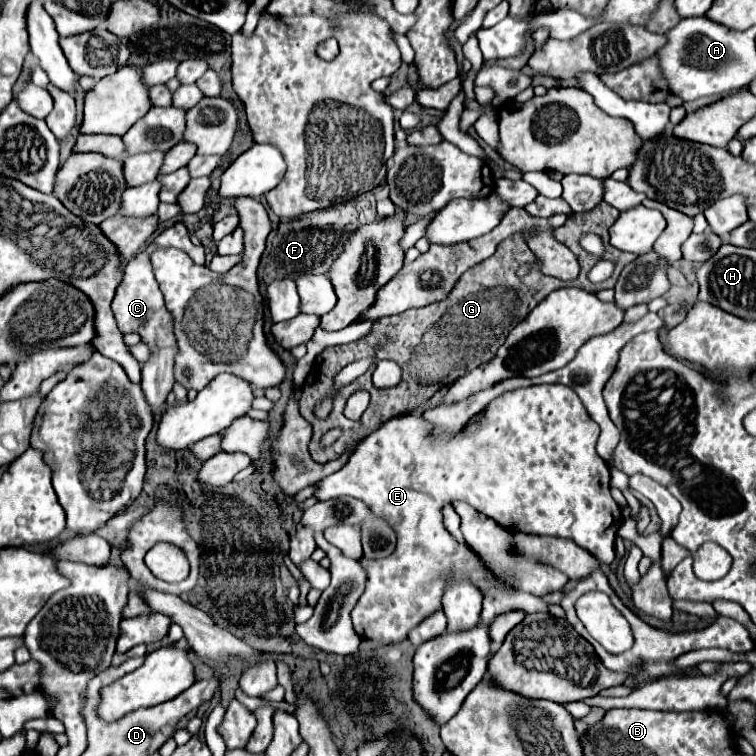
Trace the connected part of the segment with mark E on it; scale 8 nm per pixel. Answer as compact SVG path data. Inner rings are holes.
M540 384L520 388L496 398L484 410L484 418L478 424L448 438L428 438L428 422L414 414L392 418L384 422L382 428L364 438L338 472L322 478L316 484L314 494L318 501L340 498L344 494L360 498L398 534L398 546L392 556L376 561L364 557L360 559L368 580L364 594L358 598L352 610L352 624L356 634L378 644L396 644L406 640L408 632L416 624L420 624L428 614L440 610L440 598L446 590L446 584L452 580L470 580L474 586L478 586L478 590L482 590L482 594L492 586L516 590L512 582L496 578L492 570L488 570L488 564L484 564L484 560L476 556L470 546L458 542L444 528L443 515L440 514L444 502L450 504L452 500L464 500L504 528L570 538L582 548L590 550L600 562L610 564L614 560L616 532L622 526L624 516L610 494L610 468L596 454L598 434L600 428L588 416L572 388L564 384Z

